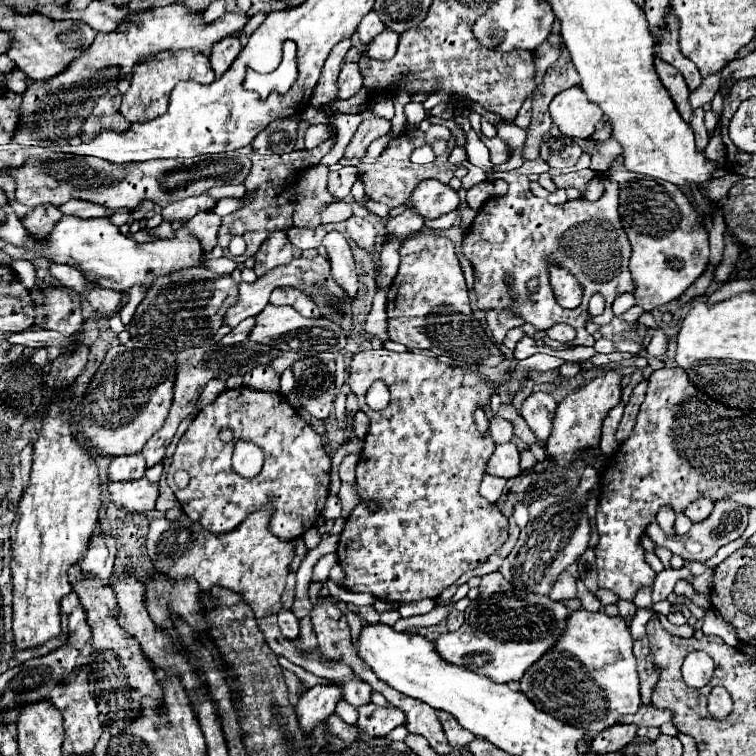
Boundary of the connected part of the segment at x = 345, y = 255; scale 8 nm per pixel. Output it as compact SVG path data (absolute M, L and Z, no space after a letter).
M330 231L330 233L326 233L322 245L328 251L328 259L330 259L336 283L342 285L346 295L354 297L358 291L358 273L356 273L352 251L350 251L346 237L338 231Z

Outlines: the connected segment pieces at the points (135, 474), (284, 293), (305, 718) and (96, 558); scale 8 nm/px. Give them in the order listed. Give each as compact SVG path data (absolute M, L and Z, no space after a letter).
M140 455L128 457L112 457L108 465L108 479L110 481L134 481L144 477L144 459Z
M294 287L274 289L270 295L270 303L272 305L290 305L304 317L316 317L318 315L318 309L314 307L314 303L302 291L294 289Z
M316 685L300 693L294 709L304 733L310 733L318 723L334 713L336 703L342 699L342 689L336 685Z
M92 535L90 547L80 563L80 569L84 575L96 577L102 583L110 581L112 575L112 565L114 565L114 555L116 555L116 539L110 535Z

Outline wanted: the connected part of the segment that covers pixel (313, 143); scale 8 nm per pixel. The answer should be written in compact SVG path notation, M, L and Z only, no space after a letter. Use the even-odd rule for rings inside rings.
M310 125L308 131L306 131L306 137L304 137L304 149L310 151L310 149L318 147L318 143L326 141L330 135L332 133L330 133L328 127L324 127L324 125Z

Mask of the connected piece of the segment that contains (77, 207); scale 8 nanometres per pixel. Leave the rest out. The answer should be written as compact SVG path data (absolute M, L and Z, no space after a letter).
M70 199L70 201L62 203L62 207L58 205L58 209L64 215L76 215L76 217L108 217L108 213L110 213L110 209L98 207L90 201L82 201L82 199Z

